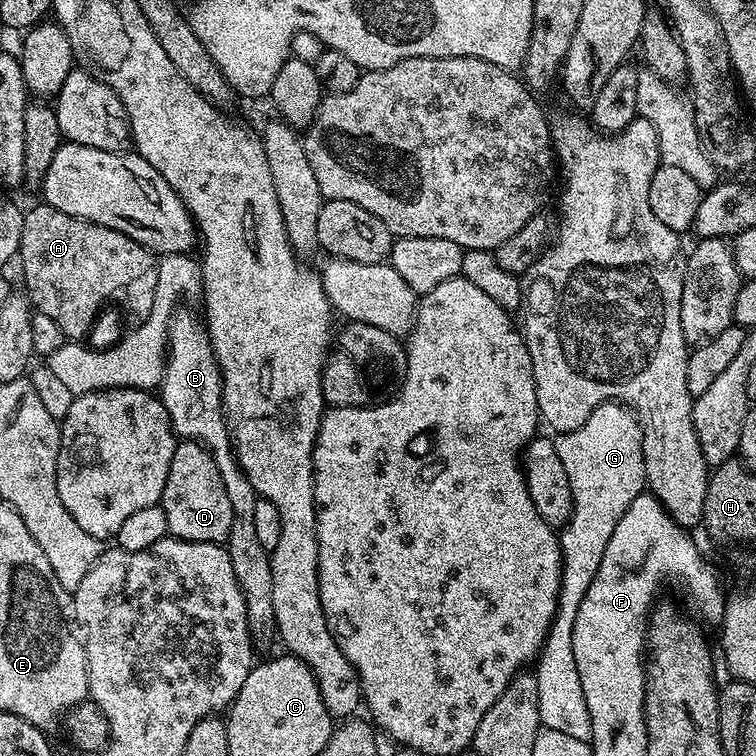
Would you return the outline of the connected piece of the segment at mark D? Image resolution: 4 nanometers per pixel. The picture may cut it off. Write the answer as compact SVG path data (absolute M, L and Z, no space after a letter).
M181 439L177 443L159 505L166 514L169 533L175 539L218 545L227 541L234 522L230 494L226 494L226 486L222 482L222 474L218 474L214 458L197 440Z

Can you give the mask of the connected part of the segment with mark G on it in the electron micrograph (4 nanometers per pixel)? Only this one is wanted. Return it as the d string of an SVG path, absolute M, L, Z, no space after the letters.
M619 403L599 404L580 428L555 437L558 458L566 469L566 478L572 491L572 519L565 528L559 529L560 553L562 554L562 578L556 603L558 628L564 634L571 633L578 606L598 574L602 554L614 535L618 518L626 514L626 506L645 491L644 451L642 430L631 408Z

